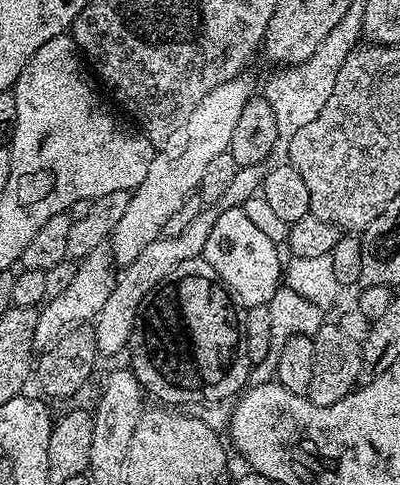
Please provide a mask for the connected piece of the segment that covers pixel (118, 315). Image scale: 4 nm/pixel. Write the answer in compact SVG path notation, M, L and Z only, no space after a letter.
M201 210L191 225L183 230L183 233L178 236L167 236L151 241L151 245L147 245L147 249L143 249L143 253L139 253L139 257L135 257L135 261L124 266L122 271L125 272L122 275L120 272L116 276L111 289L111 297L107 297L103 309L99 309L97 318L91 323L97 349L102 356L117 355L120 351L122 354L128 348L129 340L133 337L137 310L145 302L146 297L165 280L167 273L171 273L171 269L175 269L183 261L200 259L204 256L207 237L211 234L211 225L215 225L216 220L216 210Z

